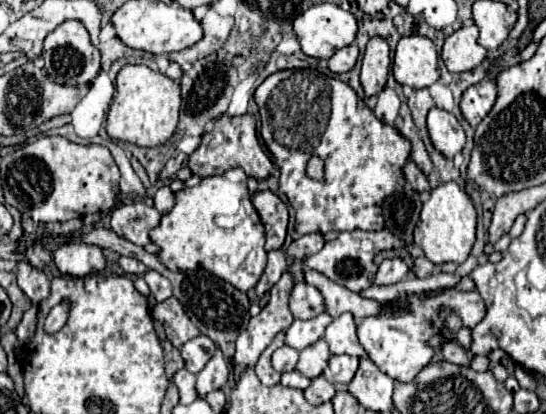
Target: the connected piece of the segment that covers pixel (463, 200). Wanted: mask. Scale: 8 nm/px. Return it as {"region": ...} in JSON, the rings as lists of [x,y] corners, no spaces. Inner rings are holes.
{"region":[[[450,181],[450,183],[440,183],[426,197],[420,219],[414,229],[413,239],[434,265],[442,265],[446,261],[460,265],[470,255],[470,249],[474,245],[474,233],[476,233],[474,203],[458,183]]]}

